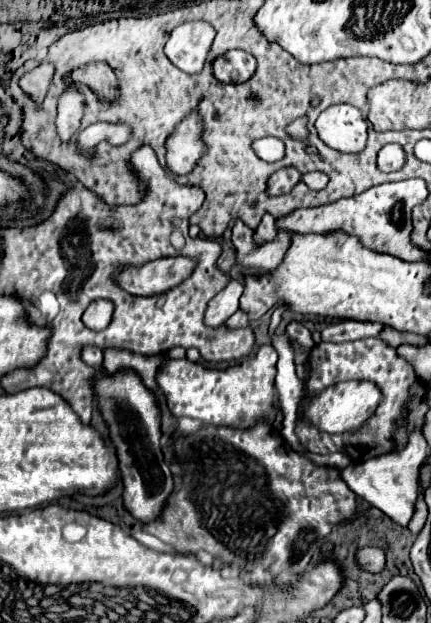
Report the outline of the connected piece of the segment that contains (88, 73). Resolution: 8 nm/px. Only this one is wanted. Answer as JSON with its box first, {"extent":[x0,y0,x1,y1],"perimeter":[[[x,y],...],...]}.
{"extent":[63,63,119,103],"perimeter":[[[87,63],[83,67],[77,67],[73,71],[69,71],[63,81],[67,85],[87,85],[91,87],[91,91],[97,95],[99,101],[105,103],[115,103],[119,99],[119,83],[117,77],[113,73],[113,69],[105,63]]]}

